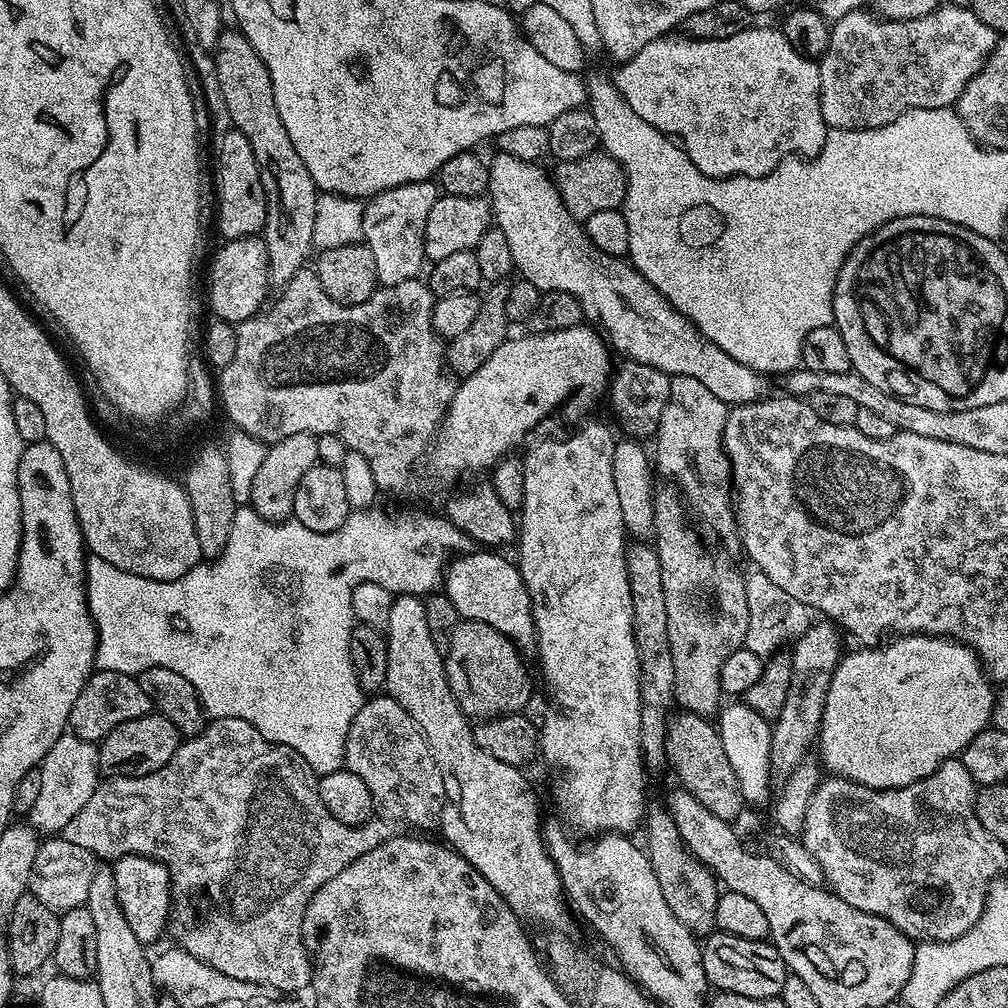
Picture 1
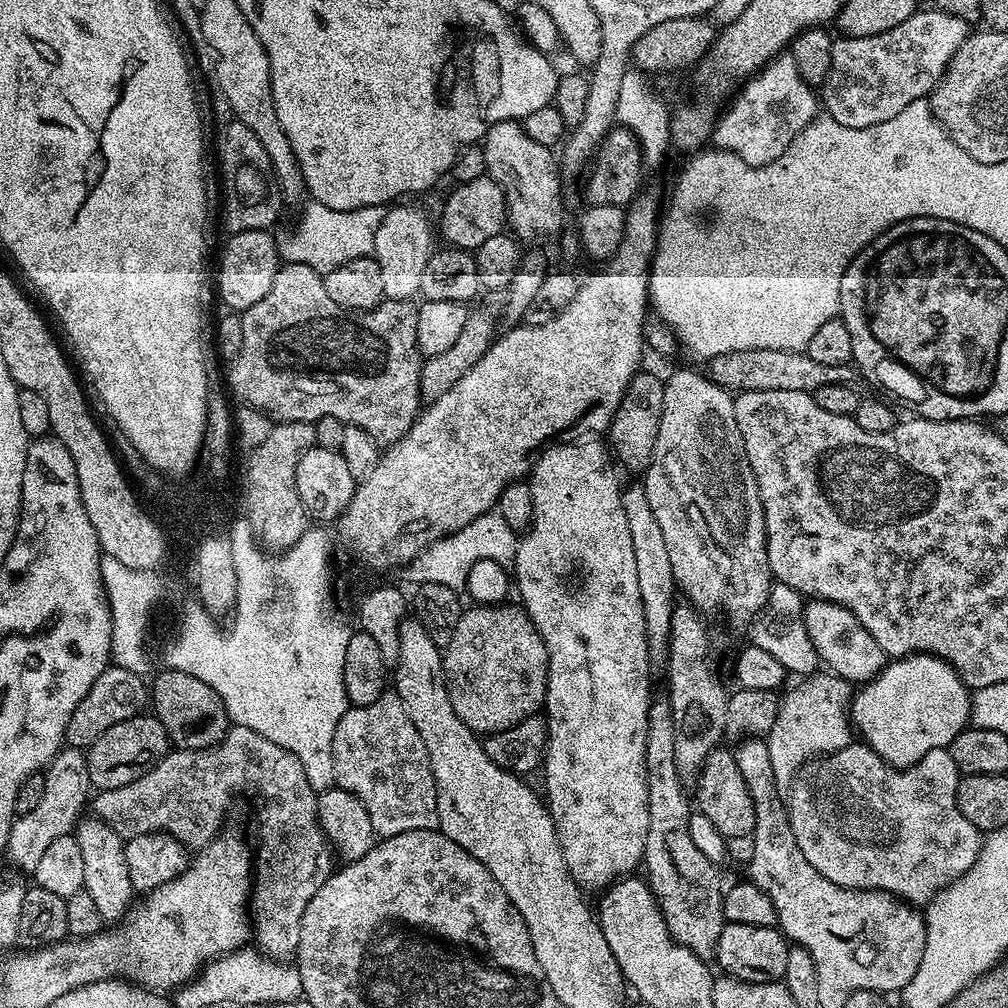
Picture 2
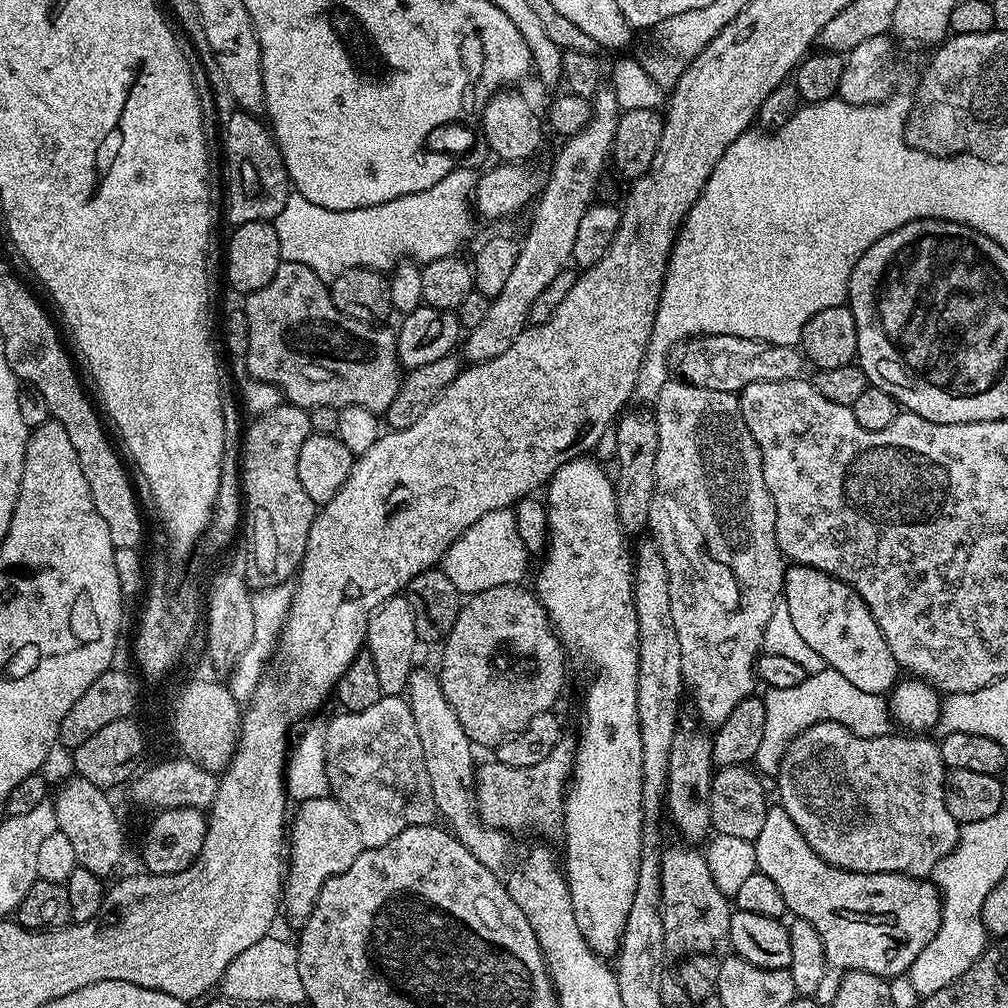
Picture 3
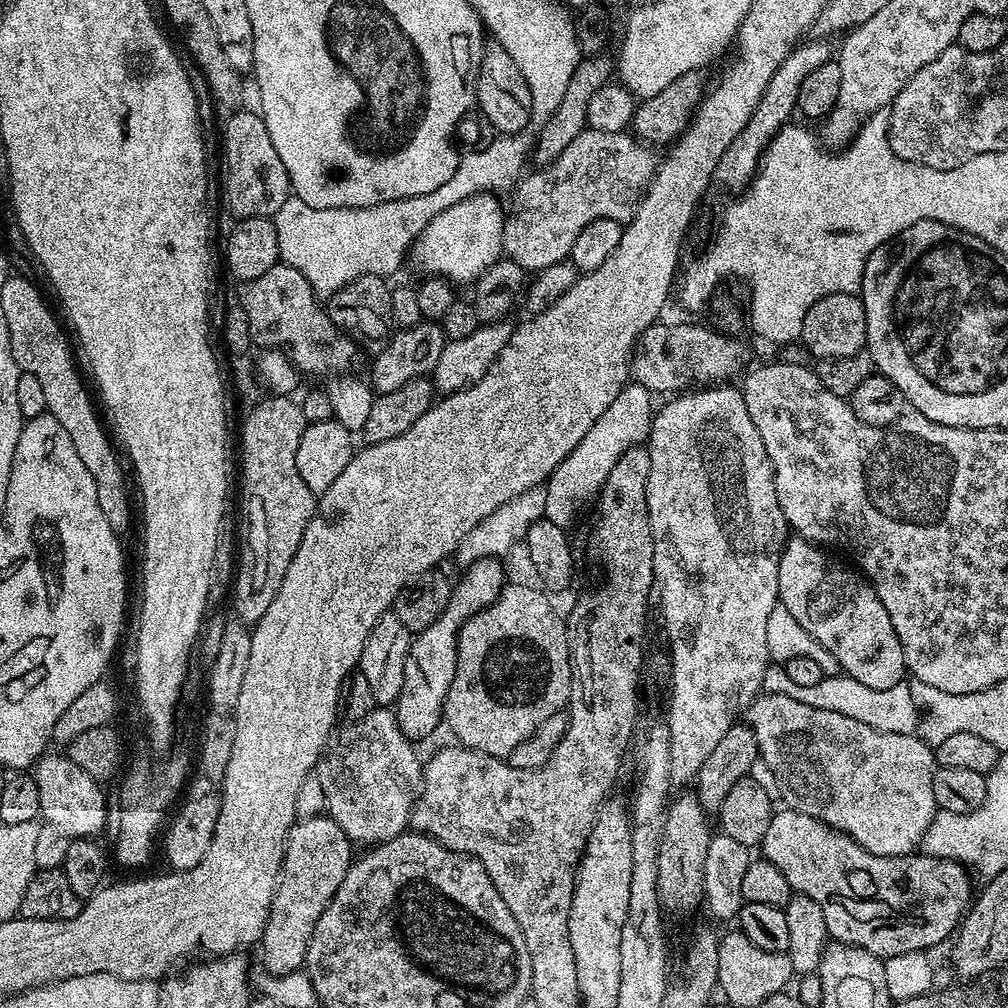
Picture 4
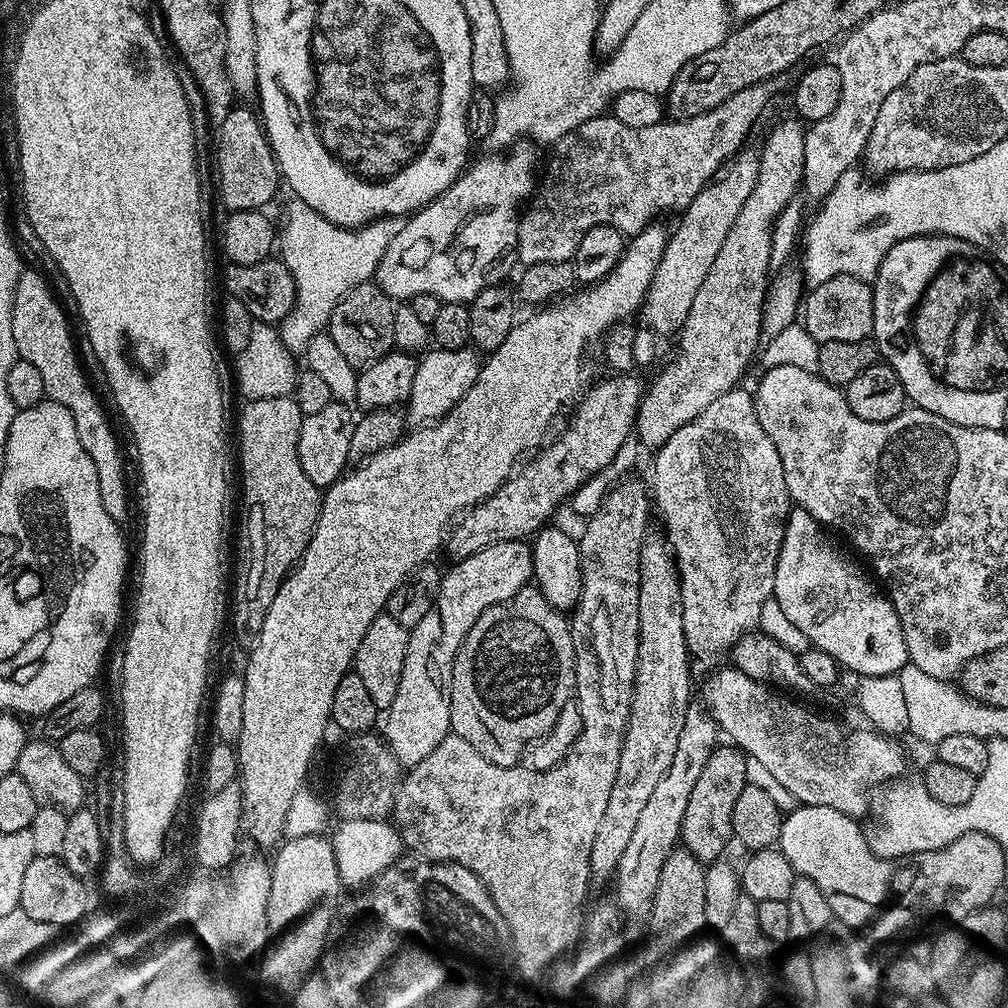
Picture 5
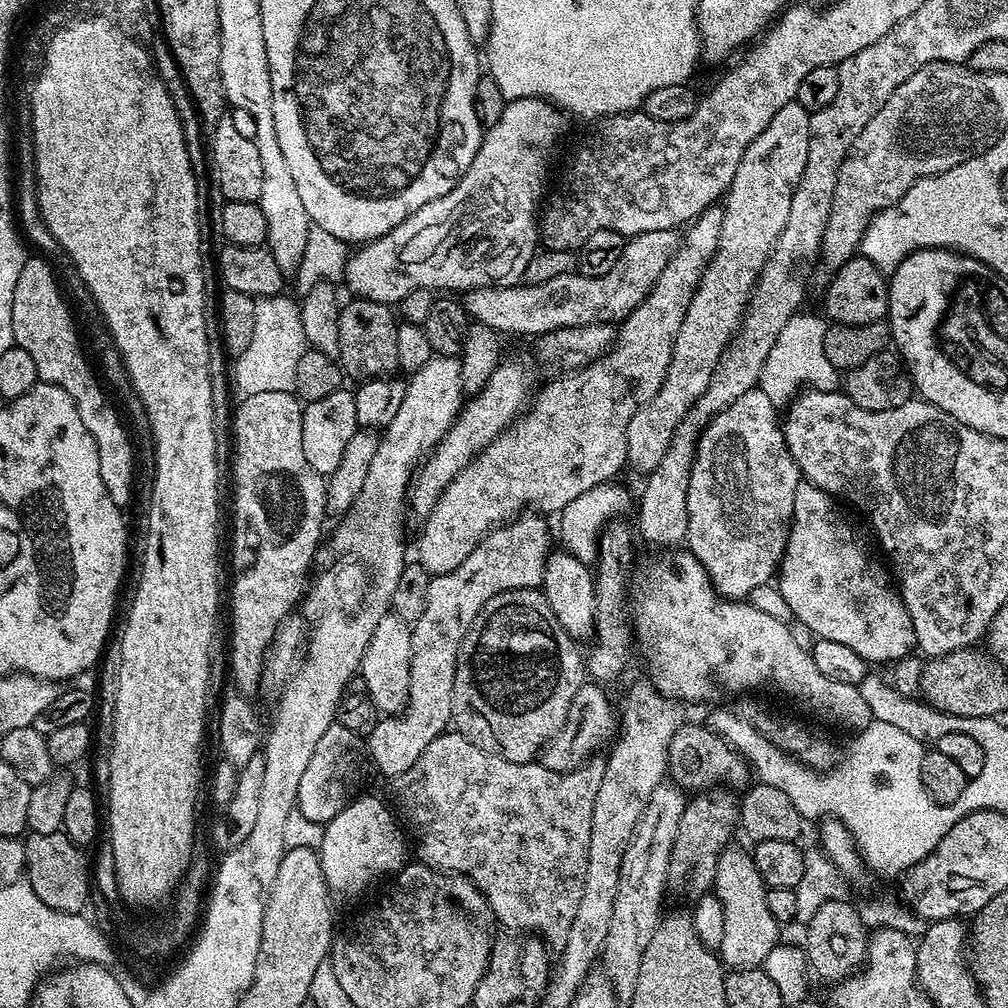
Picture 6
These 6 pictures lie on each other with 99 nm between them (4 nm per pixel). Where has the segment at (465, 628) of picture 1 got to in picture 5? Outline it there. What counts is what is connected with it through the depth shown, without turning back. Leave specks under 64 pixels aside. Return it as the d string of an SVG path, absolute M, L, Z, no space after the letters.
M529 586L518 590L518 594L514 594L506 602L498 602L484 611L478 618L478 622L474 622L470 634L466 634L466 638L460 644L456 660L452 663L451 731L458 738L466 738L466 742L470 742L470 746L474 746L474 750L478 750L478 754L482 754L482 758L486 758L498 766L514 768L520 764L520 755L522 750L526 750L526 742L534 742L534 738L542 738L542 734L546 734L546 730L550 730L550 726L554 726L554 722L558 722L558 714L562 714L562 706L566 706L573 699L575 691L576 647L572 641L569 621L561 609L550 606L550 602L546 602L546 598L540 593L539 588Z

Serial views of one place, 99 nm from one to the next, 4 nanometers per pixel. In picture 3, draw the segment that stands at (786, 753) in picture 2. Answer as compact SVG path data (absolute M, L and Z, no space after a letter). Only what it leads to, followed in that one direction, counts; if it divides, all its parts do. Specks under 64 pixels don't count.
M829 667L811 673L801 685L783 690L769 688L763 693L762 699L766 706L766 723L753 763L755 769L768 778L775 777L779 771L781 758L789 742L818 722L838 722L852 733L866 738L887 736L892 730L891 709L887 699L858 690L854 682L847 681L842 674Z

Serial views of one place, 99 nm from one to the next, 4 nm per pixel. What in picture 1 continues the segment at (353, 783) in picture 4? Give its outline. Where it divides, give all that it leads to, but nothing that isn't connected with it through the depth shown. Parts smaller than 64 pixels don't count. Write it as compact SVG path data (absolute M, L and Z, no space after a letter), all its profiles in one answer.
M376 694L365 699L350 724L350 734L346 734L344 768L366 782L375 811L383 819L401 820L416 828L435 829L439 825L445 802L442 774L420 727L392 696Z

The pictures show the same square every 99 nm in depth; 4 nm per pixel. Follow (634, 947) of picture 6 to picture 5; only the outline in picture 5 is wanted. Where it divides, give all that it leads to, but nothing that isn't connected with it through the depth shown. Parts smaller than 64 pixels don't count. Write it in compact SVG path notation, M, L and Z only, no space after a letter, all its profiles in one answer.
M689 711L686 726L682 726L682 734L678 737L678 750L674 750L674 758L670 761L670 770L662 774L658 786L650 793L650 798L638 817L638 823L634 826L634 835L626 845L626 851L616 867L614 900L625 917L644 918L651 912L652 899L658 890L658 878L662 875L662 866L666 866L666 858L672 849L677 847L680 838L682 818L686 814L694 782L698 782L706 761L718 747L718 729L715 722L707 711L696 711Z

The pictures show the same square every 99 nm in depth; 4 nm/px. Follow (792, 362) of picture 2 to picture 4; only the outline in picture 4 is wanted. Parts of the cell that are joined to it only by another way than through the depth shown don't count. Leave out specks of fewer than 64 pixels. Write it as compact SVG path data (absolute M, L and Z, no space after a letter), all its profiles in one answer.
M664 323L650 325L632 349L631 379L654 394L680 394L693 385L712 386L717 382L731 381L728 379L743 366L748 356L747 350L732 336L724 337L700 324Z

